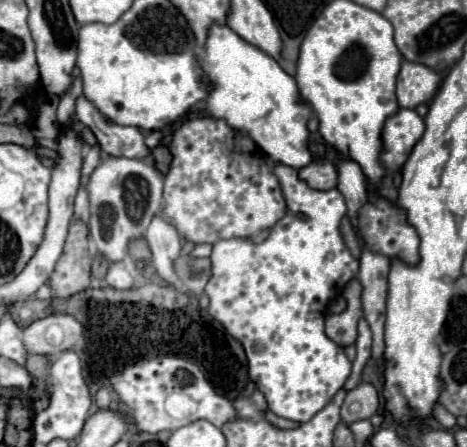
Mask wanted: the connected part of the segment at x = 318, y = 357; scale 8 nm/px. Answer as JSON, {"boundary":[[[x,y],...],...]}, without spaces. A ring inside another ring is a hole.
{"boundary":[[[274,163],[274,175],[278,177],[280,181],[280,187],[282,187],[282,193],[284,193],[284,199],[288,203],[288,213],[286,217],[282,217],[274,227],[270,227],[268,231],[268,237],[262,241],[262,243],[254,243],[252,239],[220,239],[212,245],[212,281],[208,281],[208,289],[206,289],[206,295],[210,297],[210,307],[208,307],[208,313],[220,321],[224,325],[224,329],[228,333],[232,333],[232,337],[236,337],[242,345],[244,345],[244,351],[248,353],[248,369],[250,369],[250,379],[256,381],[258,389],[266,395],[266,401],[268,401],[268,407],[272,413],[276,413],[278,417],[284,417],[284,419],[290,419],[290,421],[296,421],[296,423],[306,423],[310,421],[326,403],[330,403],[330,399],[344,387],[346,379],[350,377],[350,371],[352,371],[352,363],[348,361],[348,357],[344,355],[344,347],[336,345],[332,339],[326,337],[324,333],[324,315],[326,315],[326,307],[330,303],[330,299],[334,299],[348,281],[352,281],[356,275],[358,275],[358,261],[350,255],[348,247],[344,245],[342,241],[342,235],[340,235],[340,221],[342,217],[346,215],[346,203],[344,203],[344,197],[338,189],[330,189],[330,191],[316,191],[316,189],[310,189],[300,177],[298,177],[298,169],[294,167],[288,167],[288,165],[282,165],[282,163]],[[296,213],[304,213],[308,219],[298,219]]]}

